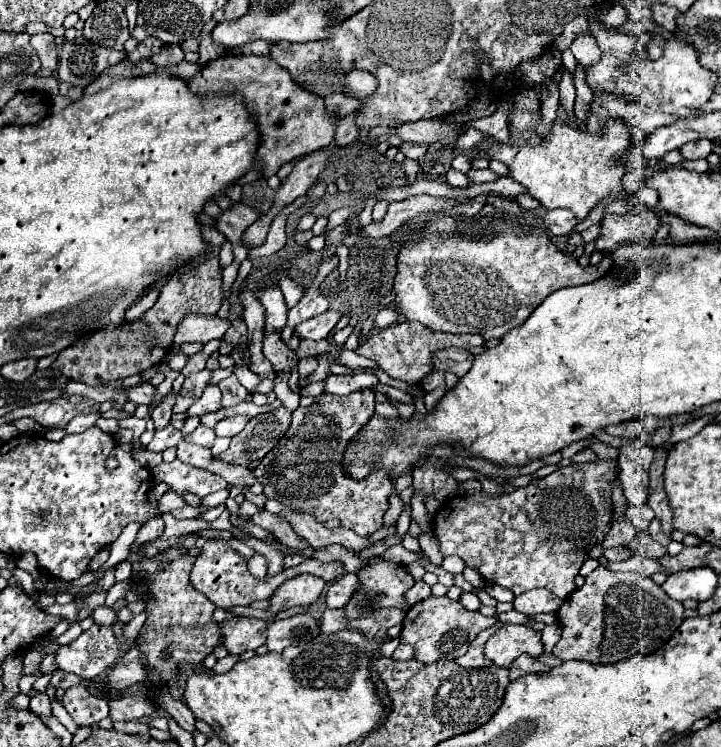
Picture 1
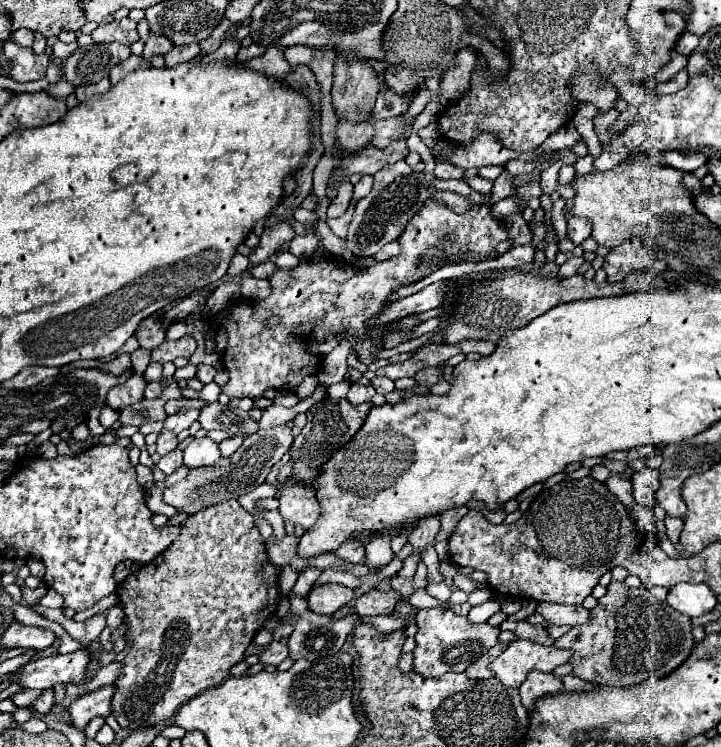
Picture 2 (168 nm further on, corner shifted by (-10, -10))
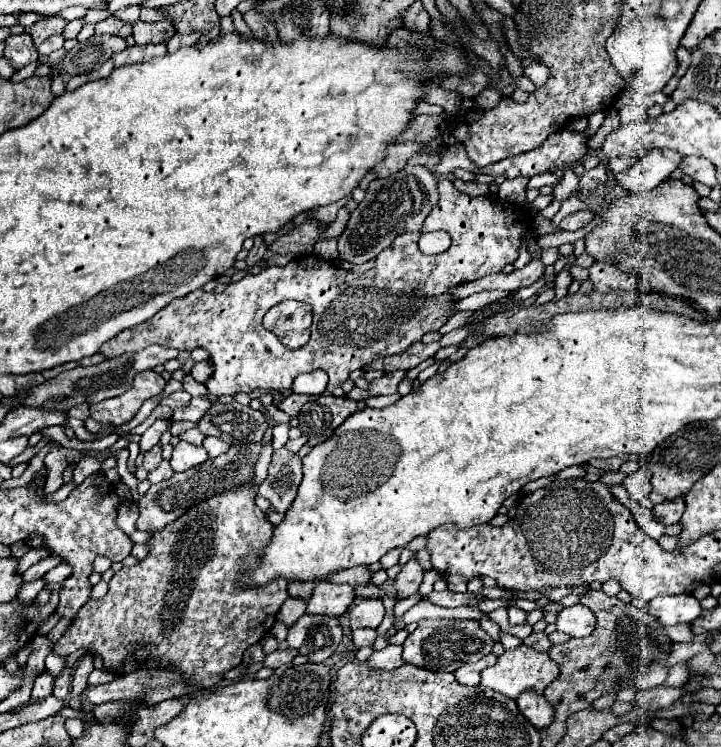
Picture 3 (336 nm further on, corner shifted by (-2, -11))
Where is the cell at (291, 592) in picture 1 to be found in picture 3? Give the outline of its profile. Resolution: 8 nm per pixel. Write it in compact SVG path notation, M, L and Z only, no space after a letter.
M318 581L314 593L308 601L306 613L310 615L330 615L340 617L356 599L354 587L350 585L334 585L328 581Z

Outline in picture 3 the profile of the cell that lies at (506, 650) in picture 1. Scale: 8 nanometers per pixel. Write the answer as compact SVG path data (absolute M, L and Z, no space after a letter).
M520 645L518 649L506 651L502 657L498 657L496 665L486 667L486 671L482 671L482 687L498 691L510 699L518 699L518 695L524 689L534 689L536 693L544 693L544 689L558 677L558 665L554 665L554 661L548 657L548 653L538 653L526 645Z

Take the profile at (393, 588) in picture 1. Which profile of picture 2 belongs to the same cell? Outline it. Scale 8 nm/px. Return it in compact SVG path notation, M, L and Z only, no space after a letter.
M416 588L414 594L412 594L412 606L416 608L434 608L434 606L440 606L440 600L432 598L426 588Z

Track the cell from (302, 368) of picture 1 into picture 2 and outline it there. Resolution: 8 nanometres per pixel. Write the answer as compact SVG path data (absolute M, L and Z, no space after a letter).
M308 376L304 382L302 382L302 386L298 386L298 398L308 398L308 396L312 396L314 394L314 390L318 388L318 378L316 376Z

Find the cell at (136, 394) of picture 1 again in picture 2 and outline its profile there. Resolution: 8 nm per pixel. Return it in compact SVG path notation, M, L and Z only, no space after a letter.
M194 398L194 400L170 400L170 402L166 402L164 410L170 416L170 414L176 414L180 408L204 408L204 406L206 406L206 402L198 400L198 398Z

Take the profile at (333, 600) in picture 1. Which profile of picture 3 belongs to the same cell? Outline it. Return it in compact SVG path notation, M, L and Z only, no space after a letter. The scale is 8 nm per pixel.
M362 599L352 611L350 611L350 627L352 629L376 629L384 619L384 605L380 599Z

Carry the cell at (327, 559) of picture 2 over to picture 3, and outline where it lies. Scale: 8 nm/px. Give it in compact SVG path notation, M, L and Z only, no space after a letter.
M350 567L344 571L338 571L334 575L330 575L330 583L348 583L348 585L366 585L370 583L372 575L368 571L368 567Z

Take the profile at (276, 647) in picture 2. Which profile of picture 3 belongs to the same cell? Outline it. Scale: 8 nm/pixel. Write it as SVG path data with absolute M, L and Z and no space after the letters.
M286 649L286 651L274 651L274 653L266 655L264 665L266 665L266 667L270 667L270 669L276 669L276 667L282 667L282 665L290 663L290 661L292 661L296 655L298 655L298 651L294 651L294 649Z

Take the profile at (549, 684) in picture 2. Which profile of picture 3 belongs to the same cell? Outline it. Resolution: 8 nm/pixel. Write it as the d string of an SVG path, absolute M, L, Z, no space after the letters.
M524 691L518 697L518 709L520 713L536 727L536 729L546 729L554 721L554 707L544 699L544 695L538 695L534 691Z

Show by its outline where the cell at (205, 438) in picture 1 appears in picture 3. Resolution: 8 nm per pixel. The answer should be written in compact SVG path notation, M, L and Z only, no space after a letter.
M180 441L172 451L170 465L172 465L174 471L188 471L188 469L204 463L206 459L208 459L208 453L206 453L204 447Z

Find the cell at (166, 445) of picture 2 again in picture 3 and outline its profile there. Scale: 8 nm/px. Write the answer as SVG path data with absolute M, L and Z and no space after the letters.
M156 445L156 447L152 447L152 451L148 451L148 453L144 455L144 463L142 463L142 467L144 467L146 471L152 471L154 467L158 467L160 461L162 461L162 447Z

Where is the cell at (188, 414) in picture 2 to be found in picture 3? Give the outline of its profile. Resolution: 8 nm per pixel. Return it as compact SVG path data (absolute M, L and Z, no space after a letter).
M158 419L158 421L154 421L146 431L144 431L144 435L140 437L140 453L146 453L146 451L150 451L154 445L158 445L158 439L160 439L160 435L168 429L168 423L170 421L162 421L162 419Z

